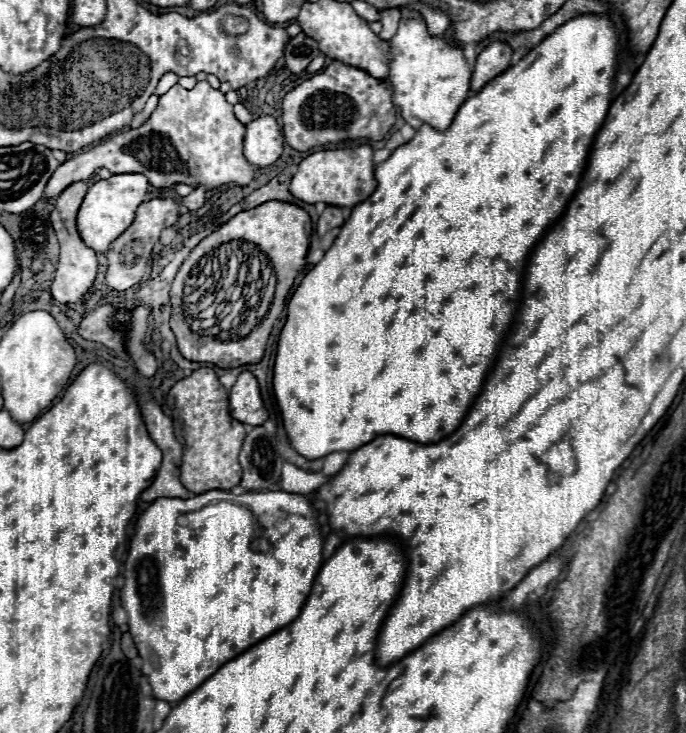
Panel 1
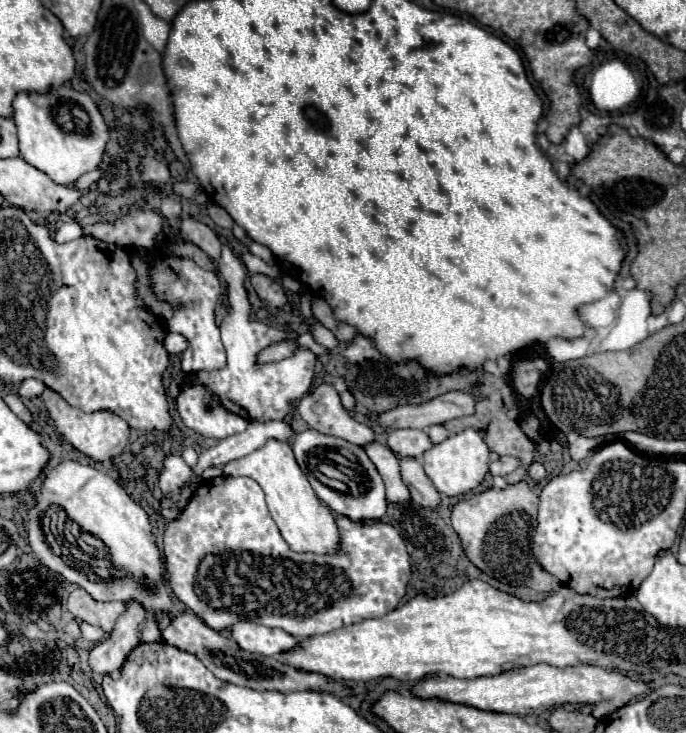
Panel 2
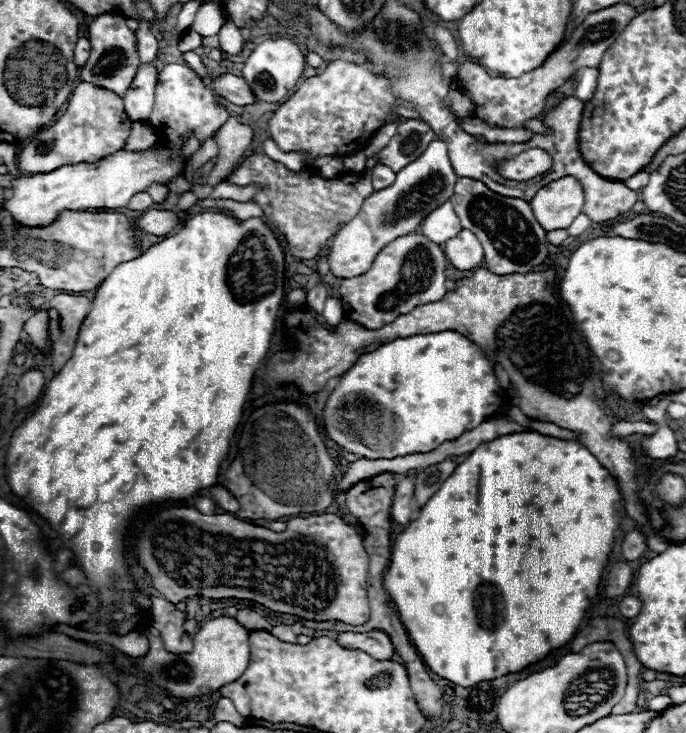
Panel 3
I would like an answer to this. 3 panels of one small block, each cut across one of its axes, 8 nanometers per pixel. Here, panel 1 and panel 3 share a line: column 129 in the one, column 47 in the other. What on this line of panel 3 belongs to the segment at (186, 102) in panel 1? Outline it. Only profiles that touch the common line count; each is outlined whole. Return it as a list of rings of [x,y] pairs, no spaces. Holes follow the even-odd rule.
[[[80,82],[74,88],[66,112],[60,116],[60,120],[52,128],[38,132],[26,144],[24,152],[20,154],[18,168],[24,174],[44,174],[66,164],[100,160],[124,148],[124,142],[130,136],[130,128],[132,120],[126,116],[120,96],[106,92],[104,88],[98,88],[94,84]]]

